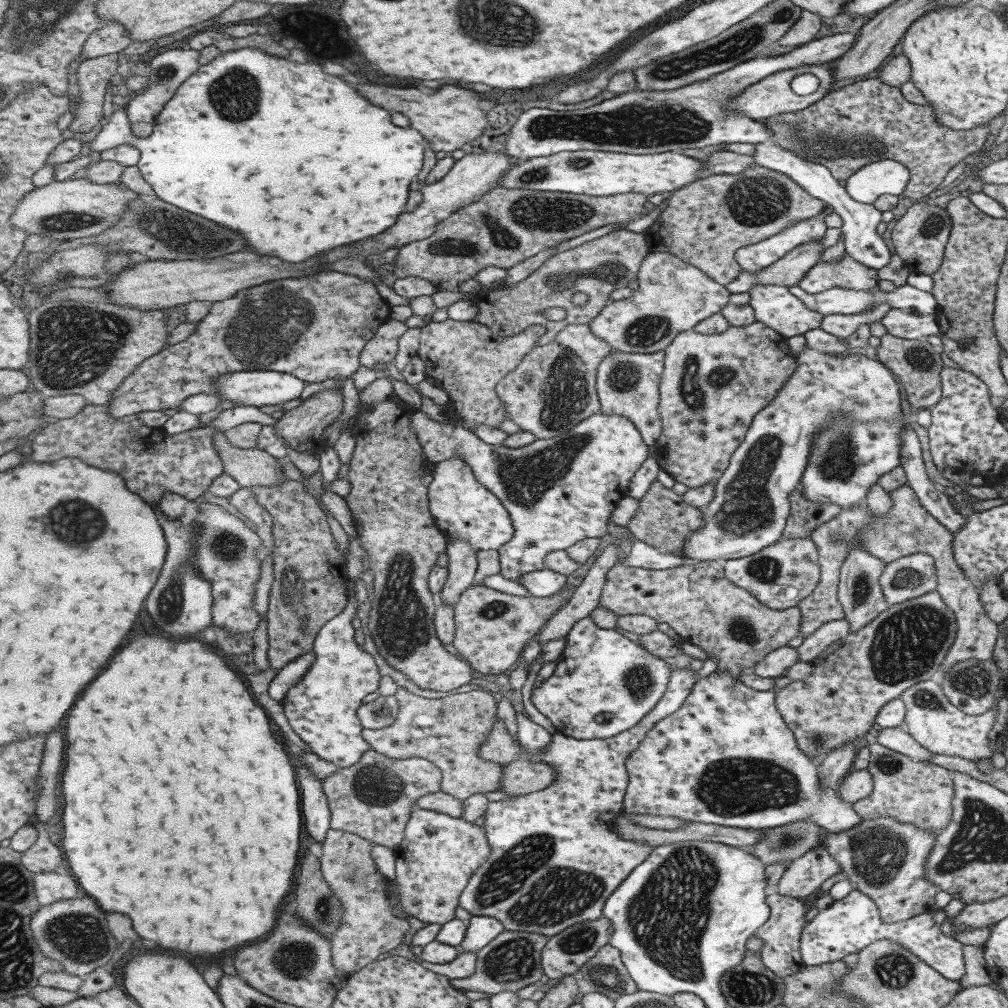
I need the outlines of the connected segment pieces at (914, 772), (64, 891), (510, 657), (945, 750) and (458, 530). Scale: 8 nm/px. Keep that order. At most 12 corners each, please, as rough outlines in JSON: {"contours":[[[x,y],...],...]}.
{"contours":[[[876,743],[872,789],[852,805],[935,834],[951,818],[950,772]],[[37,872],[41,906],[74,899],[79,884],[73,874]],[[481,583],[455,610],[452,644],[501,674],[575,592],[515,596]],[[935,678],[898,698],[903,728],[928,752],[990,759],[996,706],[977,716]],[[461,455],[436,463],[430,510],[448,539],[498,551],[509,511]]]}

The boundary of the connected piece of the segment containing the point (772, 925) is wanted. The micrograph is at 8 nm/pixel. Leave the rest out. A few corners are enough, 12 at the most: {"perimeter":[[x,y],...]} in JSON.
{"perimeter":[[765,895],[768,919],[757,927],[762,965],[784,978],[803,965],[799,899]]}

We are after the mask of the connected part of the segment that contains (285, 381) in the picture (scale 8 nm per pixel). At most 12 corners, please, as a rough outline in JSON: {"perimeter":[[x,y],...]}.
{"perimeter":[[276,370],[217,380],[219,400],[243,406],[299,399],[305,380]]}

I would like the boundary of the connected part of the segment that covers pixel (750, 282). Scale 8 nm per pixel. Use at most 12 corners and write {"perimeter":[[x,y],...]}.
{"perimeter":[[820,239],[795,246],[773,265],[741,271],[729,294],[751,286],[797,285],[823,255]]}

